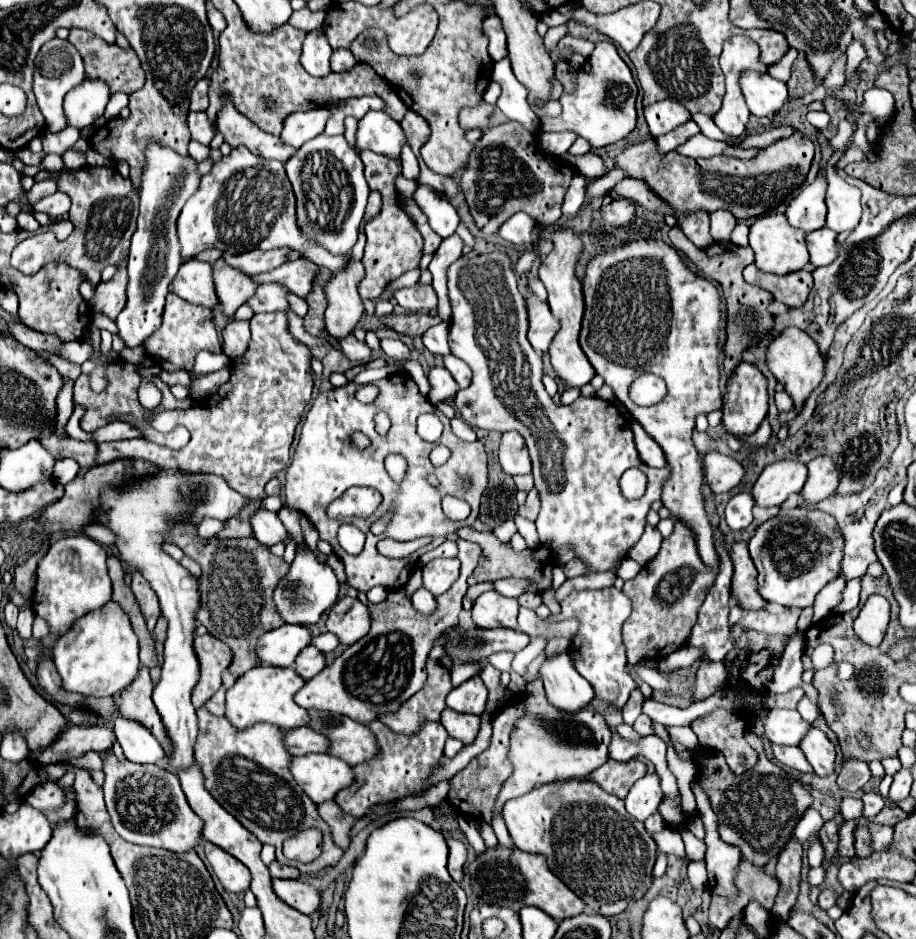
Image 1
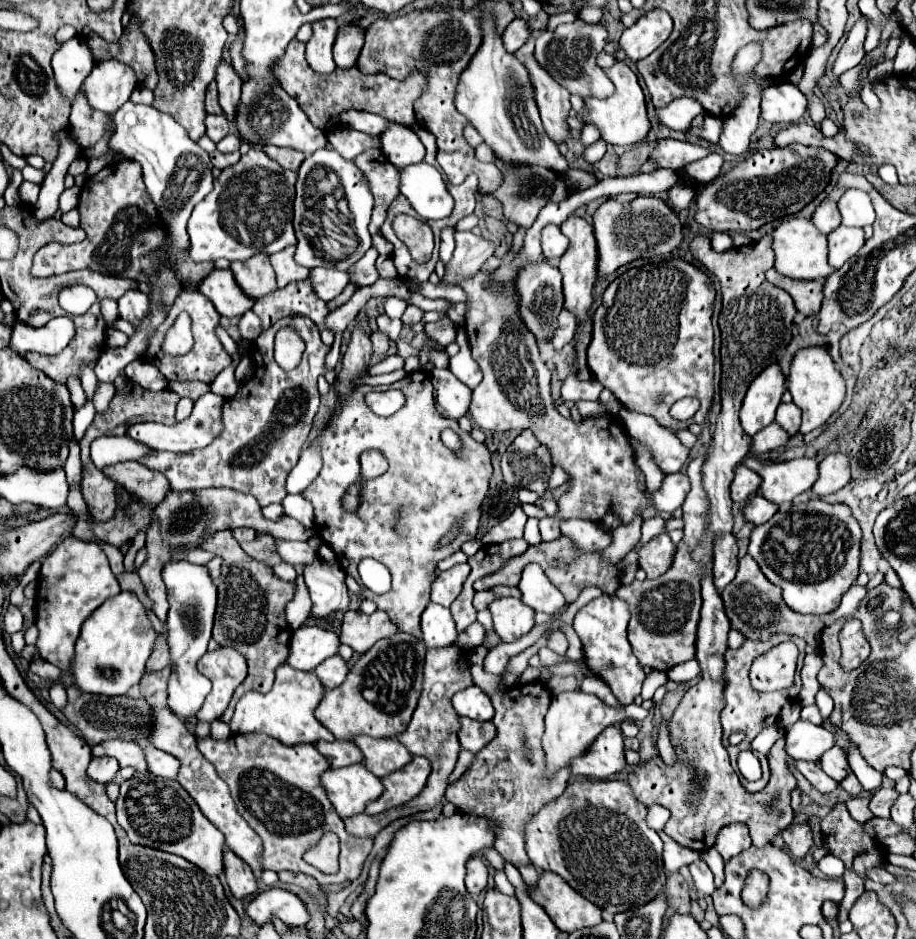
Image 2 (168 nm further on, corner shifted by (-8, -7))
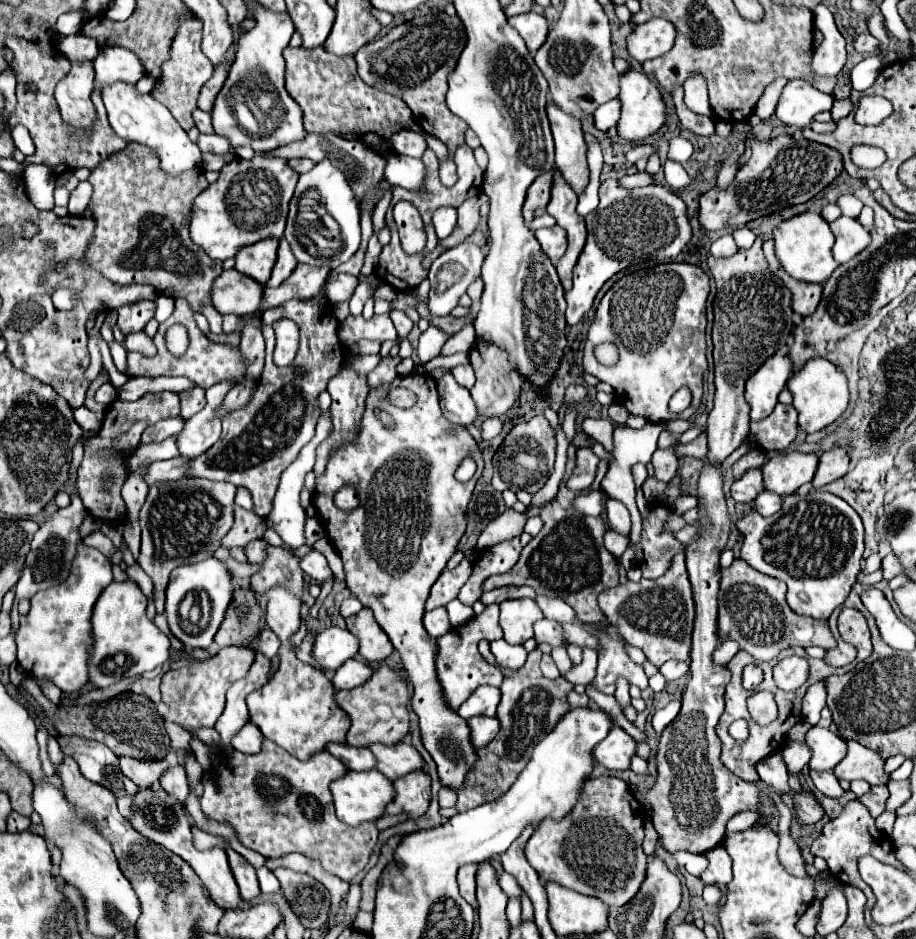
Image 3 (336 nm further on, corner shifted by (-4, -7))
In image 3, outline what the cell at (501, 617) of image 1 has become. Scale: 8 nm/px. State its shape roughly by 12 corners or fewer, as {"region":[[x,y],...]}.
{"region":[[533,599],[501,603],[507,643],[523,645],[543,613]]}

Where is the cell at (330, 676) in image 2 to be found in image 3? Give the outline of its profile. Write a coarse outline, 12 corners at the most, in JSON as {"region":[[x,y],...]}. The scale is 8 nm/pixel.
{"region":[[349,659],[335,671],[335,689],[353,689],[369,681],[373,669]]}

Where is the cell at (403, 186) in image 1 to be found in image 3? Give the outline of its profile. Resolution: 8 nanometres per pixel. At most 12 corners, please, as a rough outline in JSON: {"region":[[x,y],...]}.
{"region":[[399,131],[393,149],[399,155],[421,157],[427,149],[421,131]]}

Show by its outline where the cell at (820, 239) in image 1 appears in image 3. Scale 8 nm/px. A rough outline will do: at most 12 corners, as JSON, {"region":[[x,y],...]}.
{"region":[[857,219],[831,223],[835,261],[847,263],[871,243]]}

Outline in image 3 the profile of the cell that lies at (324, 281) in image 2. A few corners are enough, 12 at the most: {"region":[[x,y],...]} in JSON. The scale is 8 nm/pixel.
{"region":[[337,275],[327,283],[333,303],[349,301],[359,277]]}

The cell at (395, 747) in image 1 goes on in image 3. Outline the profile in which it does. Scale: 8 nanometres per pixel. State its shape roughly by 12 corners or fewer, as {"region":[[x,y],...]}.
{"region":[[413,771],[395,781],[387,815],[417,819],[431,801],[431,777]]}

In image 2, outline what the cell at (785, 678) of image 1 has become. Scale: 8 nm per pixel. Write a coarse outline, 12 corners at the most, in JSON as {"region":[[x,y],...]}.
{"region":[[799,703],[783,705],[781,725],[791,725],[799,719]]}

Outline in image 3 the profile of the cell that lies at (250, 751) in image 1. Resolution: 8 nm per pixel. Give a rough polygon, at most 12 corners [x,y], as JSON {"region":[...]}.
{"region":[[265,739],[203,783],[207,819],[265,859],[297,851],[351,881],[375,823],[337,819],[329,751]]}

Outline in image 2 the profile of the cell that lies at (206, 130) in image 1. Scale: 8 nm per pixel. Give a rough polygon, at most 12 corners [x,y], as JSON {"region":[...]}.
{"region":[[207,115],[207,137],[219,143],[231,133],[225,115]]}

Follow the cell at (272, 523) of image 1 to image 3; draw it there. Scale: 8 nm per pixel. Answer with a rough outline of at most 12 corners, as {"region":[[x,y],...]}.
{"region":[[315,549],[301,559],[313,581],[333,579],[325,557]]}

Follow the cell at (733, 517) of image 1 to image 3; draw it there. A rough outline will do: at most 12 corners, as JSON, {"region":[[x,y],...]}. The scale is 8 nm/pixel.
{"region":[[763,491],[755,499],[755,507],[763,517],[781,509],[783,497]]}

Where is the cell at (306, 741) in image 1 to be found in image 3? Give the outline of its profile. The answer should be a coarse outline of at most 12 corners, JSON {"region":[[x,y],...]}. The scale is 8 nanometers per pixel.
{"region":[[331,743],[327,751],[351,771],[369,771],[377,763],[367,747]]}

